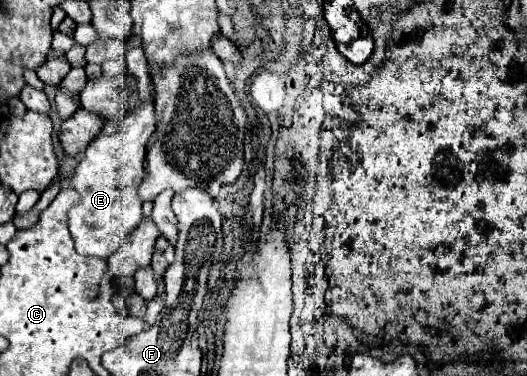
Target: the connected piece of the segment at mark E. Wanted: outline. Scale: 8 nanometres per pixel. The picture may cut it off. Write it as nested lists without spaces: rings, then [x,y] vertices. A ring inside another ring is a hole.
[[[142,47],[136,49],[128,49],[126,51],[126,61],[128,61],[128,71],[136,77],[138,81],[138,91],[140,91],[140,101],[142,105],[138,105],[134,111],[128,111],[128,115],[120,121],[120,127],[116,133],[108,135],[108,137],[94,137],[90,141],[90,145],[86,147],[86,151],[78,153],[76,159],[80,157],[78,165],[74,167],[74,173],[70,175],[70,189],[74,189],[80,195],[80,201],[68,211],[68,229],[76,241],[76,251],[80,255],[86,257],[102,257],[108,259],[116,247],[124,241],[124,235],[132,233],[132,227],[136,227],[136,223],[140,223],[142,219],[142,201],[138,197],[138,187],[142,183],[144,177],[144,157],[146,157],[146,143],[152,137],[152,133],[156,131],[156,121],[154,121],[154,103],[152,103],[152,85],[150,85],[150,77],[148,77],[148,65],[146,65],[146,57]]]

